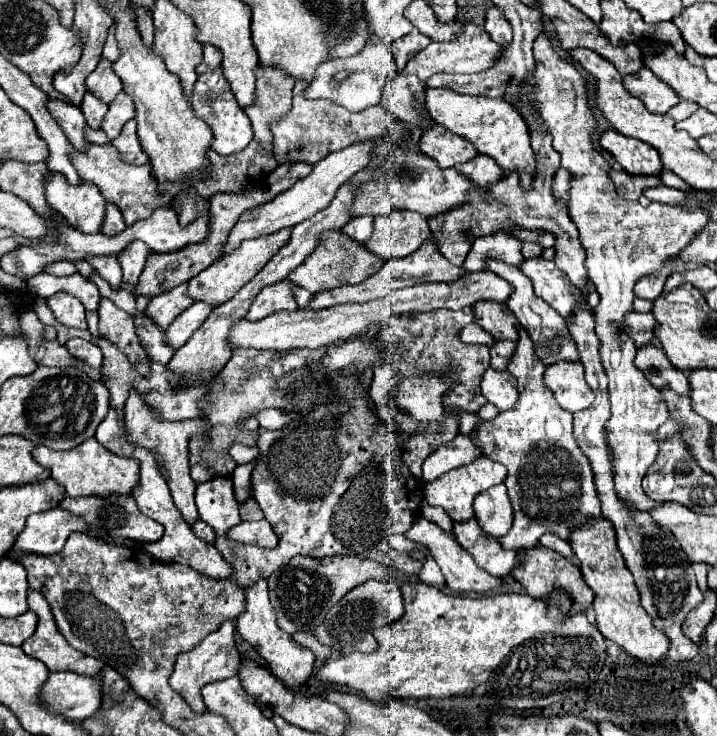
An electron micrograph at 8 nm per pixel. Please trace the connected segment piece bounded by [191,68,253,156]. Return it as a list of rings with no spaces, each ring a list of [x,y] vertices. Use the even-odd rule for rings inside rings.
[[[219,68],[211,70],[211,72],[205,72],[197,78],[197,84],[195,84],[195,90],[193,90],[193,96],[191,96],[191,106],[193,106],[195,114],[199,114],[199,118],[203,118],[211,126],[213,136],[215,136],[213,142],[211,142],[211,148],[217,154],[231,156],[235,152],[241,152],[253,140],[249,118],[237,106],[235,96],[231,92],[231,86],[229,86],[229,82],[225,80],[225,76]]]

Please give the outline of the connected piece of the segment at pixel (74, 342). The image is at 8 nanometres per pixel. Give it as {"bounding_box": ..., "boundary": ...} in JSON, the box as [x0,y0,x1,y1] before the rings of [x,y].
{"bounding_box":[65,338,103,368],"boundary":[[[71,338],[71,340],[67,340],[65,346],[67,346],[67,350],[69,350],[73,356],[85,360],[89,366],[101,368],[103,354],[101,354],[99,346],[95,346],[93,342],[87,342],[87,340],[83,340],[83,338]]]}

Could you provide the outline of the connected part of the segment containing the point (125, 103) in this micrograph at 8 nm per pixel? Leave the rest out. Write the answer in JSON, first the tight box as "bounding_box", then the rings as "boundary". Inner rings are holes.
{"bounding_box":[101,92,135,140],"boundary":[[[125,92],[117,94],[117,98],[109,104],[109,112],[103,118],[103,126],[101,130],[113,140],[121,134],[121,128],[125,126],[125,122],[135,118],[135,104],[131,98],[127,98]]]}

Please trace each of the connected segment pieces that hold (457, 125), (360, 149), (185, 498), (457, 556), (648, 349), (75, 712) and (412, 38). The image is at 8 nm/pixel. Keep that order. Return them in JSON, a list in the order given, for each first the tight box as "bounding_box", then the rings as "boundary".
[{"bounding_box":[425,88,535,190],"boundary":[[[427,88],[425,106],[437,124],[445,126],[453,134],[467,138],[481,154],[491,156],[505,172],[517,172],[519,186],[523,190],[533,188],[535,156],[529,144],[529,128],[523,116],[513,106],[509,106],[509,102],[503,98],[457,94],[449,88]]]},{"bounding_box":[227,142,371,250],"boundary":[[[355,142],[355,144],[351,144],[335,154],[329,154],[323,162],[317,162],[313,166],[313,172],[307,178],[299,180],[295,186],[281,192],[271,202],[255,208],[255,210],[259,210],[259,214],[255,214],[255,218],[241,216],[229,234],[227,250],[235,250],[235,246],[243,238],[255,238],[255,234],[271,234],[275,230],[281,230],[283,226],[295,226],[297,222],[303,222],[303,220],[311,218],[313,214],[317,214],[323,206],[329,206],[337,188],[343,182],[347,182],[347,178],[351,178],[351,174],[355,174],[359,170],[359,166],[367,164],[367,150],[371,150],[371,142]]]},{"bounding_box":[123,390,207,524],"boundary":[[[131,390],[129,392],[129,398],[125,402],[123,412],[125,412],[125,424],[127,424],[127,432],[129,432],[131,442],[149,448],[155,454],[155,460],[159,462],[161,474],[165,476],[165,480],[169,484],[169,490],[171,490],[171,496],[173,496],[175,506],[179,508],[179,512],[183,514],[183,518],[189,524],[195,522],[195,518],[199,518],[199,514],[195,510],[195,500],[193,500],[195,482],[191,482],[191,476],[189,476],[187,442],[189,442],[191,434],[197,434],[197,432],[203,432],[203,430],[207,432],[207,422],[201,422],[197,418],[195,420],[179,420],[179,422],[161,420],[159,418],[159,412],[153,410],[149,404],[145,404],[141,400],[141,394],[137,390]]]},{"bounding_box":[405,516,503,596],"boundary":[[[423,516],[417,518],[413,528],[405,536],[409,540],[413,540],[413,542],[427,544],[433,560],[439,564],[439,568],[441,568],[441,572],[445,576],[447,588],[457,592],[457,594],[483,594],[483,596],[487,596],[487,594],[493,594],[503,584],[501,578],[495,578],[491,574],[487,574],[487,570],[477,566],[477,562],[471,558],[471,554],[467,554],[467,550],[463,550],[463,546],[459,546],[459,542],[453,536],[445,534],[441,528],[437,528],[435,524],[427,522]]]},{"bounding_box":[635,344,689,396],"boundary":[[[653,344],[641,346],[637,350],[637,358],[635,364],[643,370],[645,378],[659,390],[671,390],[679,396],[689,396],[689,380],[685,376],[685,372],[679,372],[669,358],[665,356],[665,352]]]},{"bounding_box":[43,672,103,720],"boundary":[[[53,672],[43,686],[43,698],[63,710],[67,718],[87,720],[101,708],[103,698],[103,674],[81,676],[73,672]]]},{"bounding_box":[391,32,431,72],"boundary":[[[411,32],[399,40],[395,40],[391,44],[391,50],[395,54],[395,60],[397,60],[397,72],[403,70],[403,66],[423,48],[427,48],[431,44],[431,38],[427,38],[425,34],[421,32]]]}]

